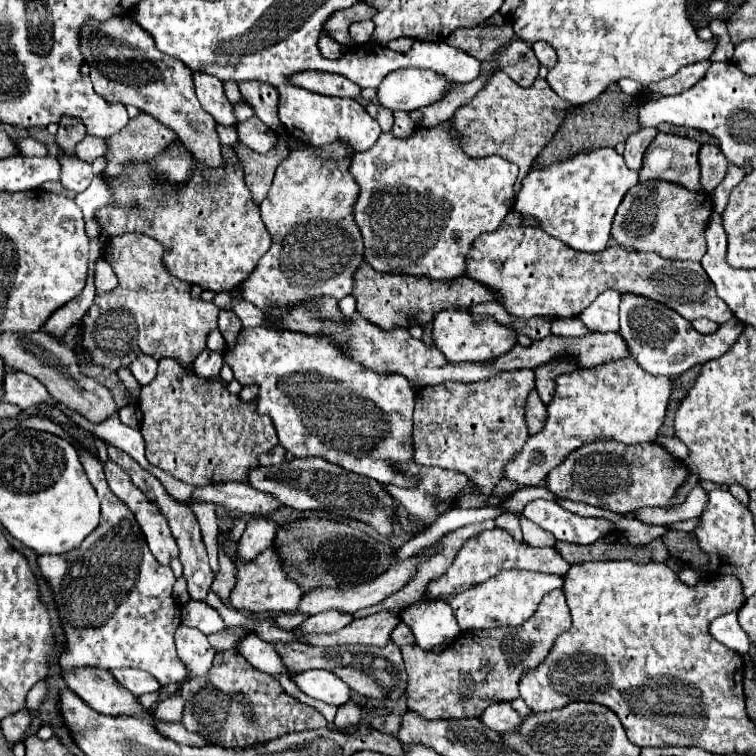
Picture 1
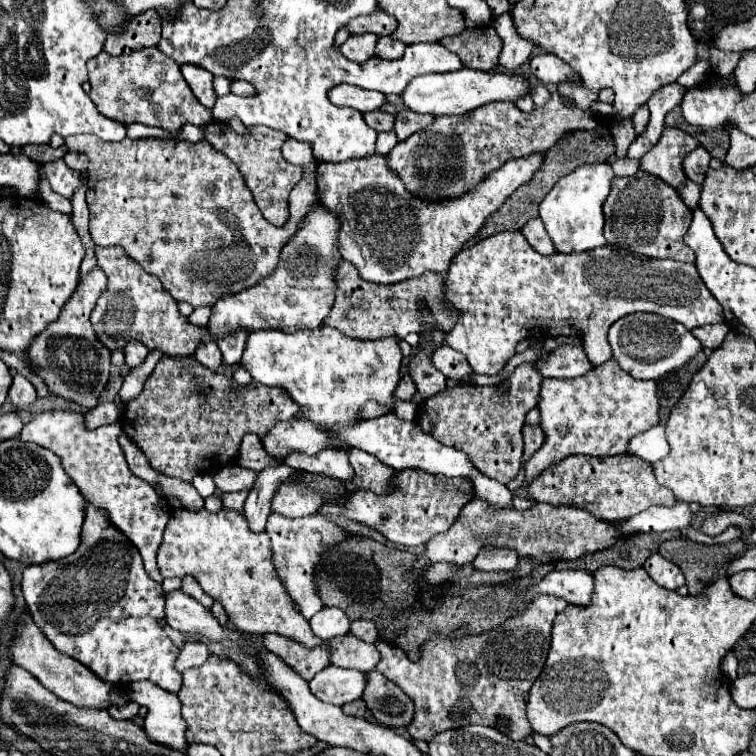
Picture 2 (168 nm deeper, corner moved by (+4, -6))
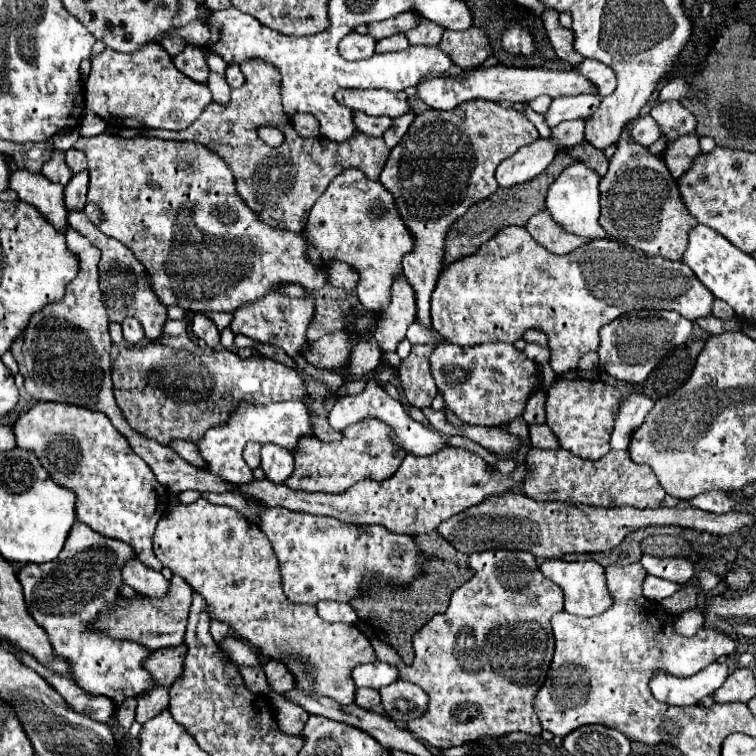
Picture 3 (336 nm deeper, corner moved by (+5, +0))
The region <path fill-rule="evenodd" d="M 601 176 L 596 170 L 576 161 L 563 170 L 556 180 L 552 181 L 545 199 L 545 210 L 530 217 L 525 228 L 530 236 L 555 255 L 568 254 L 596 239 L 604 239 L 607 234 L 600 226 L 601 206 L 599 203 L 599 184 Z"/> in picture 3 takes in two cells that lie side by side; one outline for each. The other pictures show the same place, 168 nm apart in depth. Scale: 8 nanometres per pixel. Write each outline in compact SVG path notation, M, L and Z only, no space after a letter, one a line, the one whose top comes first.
M576 161L563 170L548 188L545 209L550 217L559 224L565 232L574 234L588 241L604 239L607 234L600 226L601 206L599 203L599 184L601 176L596 170Z
M541 210L530 217L525 226L530 236L555 255L568 254L589 242L579 236L565 232L556 221L550 217L547 210Z

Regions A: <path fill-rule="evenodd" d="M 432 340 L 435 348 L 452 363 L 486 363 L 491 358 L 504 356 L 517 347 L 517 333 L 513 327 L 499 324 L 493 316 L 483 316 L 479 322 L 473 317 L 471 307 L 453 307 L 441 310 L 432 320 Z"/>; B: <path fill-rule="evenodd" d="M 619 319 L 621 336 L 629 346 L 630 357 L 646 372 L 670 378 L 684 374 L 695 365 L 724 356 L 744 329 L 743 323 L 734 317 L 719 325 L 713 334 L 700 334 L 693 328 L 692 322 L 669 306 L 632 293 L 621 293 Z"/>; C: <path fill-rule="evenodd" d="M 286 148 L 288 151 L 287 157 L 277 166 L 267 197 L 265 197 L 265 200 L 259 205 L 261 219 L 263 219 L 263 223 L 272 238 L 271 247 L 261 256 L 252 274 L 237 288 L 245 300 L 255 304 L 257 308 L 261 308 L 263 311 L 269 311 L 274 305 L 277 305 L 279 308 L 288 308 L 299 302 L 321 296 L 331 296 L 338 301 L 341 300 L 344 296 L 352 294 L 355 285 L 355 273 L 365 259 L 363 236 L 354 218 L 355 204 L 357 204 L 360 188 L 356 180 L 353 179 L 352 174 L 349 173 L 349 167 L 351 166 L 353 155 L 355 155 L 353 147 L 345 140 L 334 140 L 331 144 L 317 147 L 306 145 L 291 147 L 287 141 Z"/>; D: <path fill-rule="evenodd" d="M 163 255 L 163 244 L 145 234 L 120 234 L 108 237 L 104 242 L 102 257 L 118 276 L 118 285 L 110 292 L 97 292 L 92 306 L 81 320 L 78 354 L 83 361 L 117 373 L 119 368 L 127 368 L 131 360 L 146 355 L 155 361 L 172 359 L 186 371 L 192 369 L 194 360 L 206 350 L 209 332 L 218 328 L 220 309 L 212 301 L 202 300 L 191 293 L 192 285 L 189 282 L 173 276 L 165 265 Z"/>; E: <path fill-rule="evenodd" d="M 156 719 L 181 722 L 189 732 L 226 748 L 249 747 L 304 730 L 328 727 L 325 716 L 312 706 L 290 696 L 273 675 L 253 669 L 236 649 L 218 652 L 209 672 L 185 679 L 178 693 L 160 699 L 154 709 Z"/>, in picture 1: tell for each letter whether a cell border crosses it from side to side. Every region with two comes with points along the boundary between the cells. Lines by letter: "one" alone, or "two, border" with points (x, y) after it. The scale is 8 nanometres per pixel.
A: one
B: one
C: one
D: one
E: two, border (178, 692), (184, 701), (181, 720)

